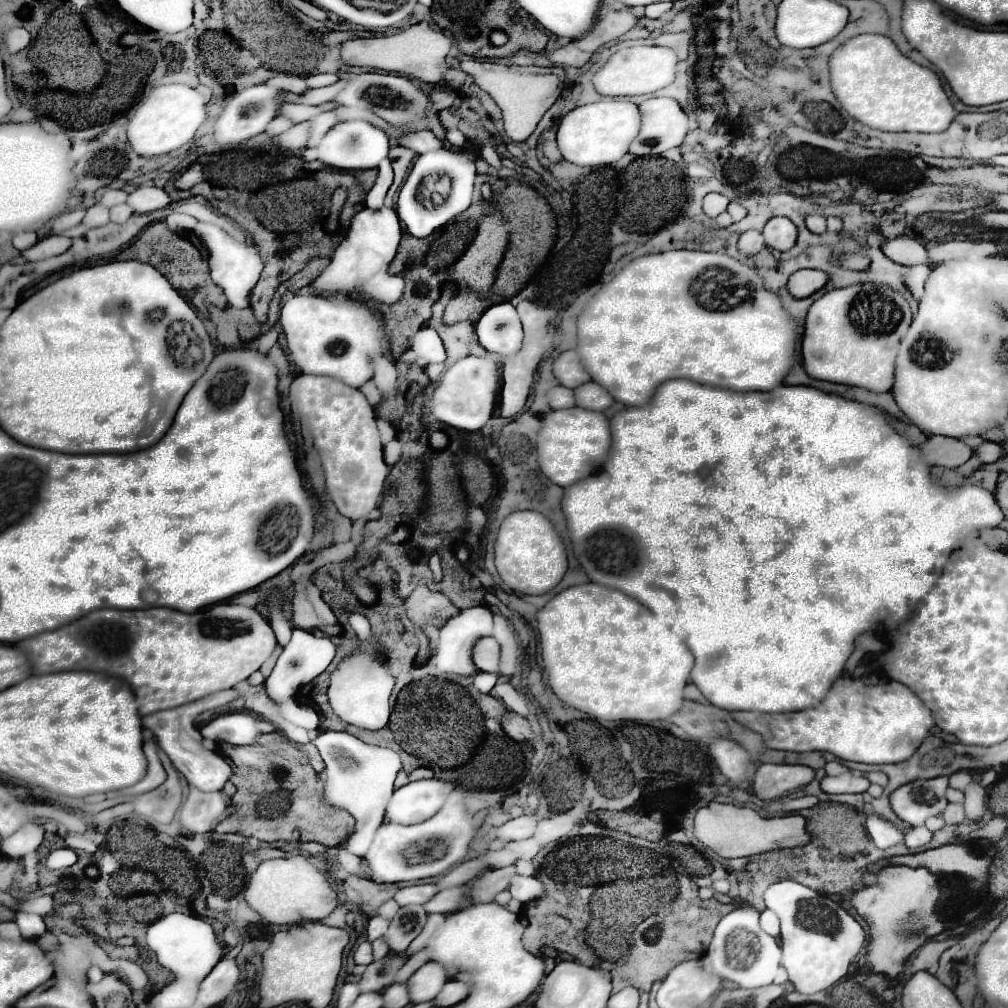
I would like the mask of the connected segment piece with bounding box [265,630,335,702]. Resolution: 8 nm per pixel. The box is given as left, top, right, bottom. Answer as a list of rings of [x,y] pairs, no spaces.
[[[293,630],[289,644],[283,646],[283,652],[277,658],[277,664],[275,664],[271,676],[265,682],[269,698],[273,698],[277,702],[291,698],[291,694],[295,694],[295,690],[299,686],[309,684],[311,680],[315,680],[329,666],[333,656],[335,656],[335,646],[333,646],[333,642],[329,638],[315,636],[315,634],[305,632],[305,630]]]

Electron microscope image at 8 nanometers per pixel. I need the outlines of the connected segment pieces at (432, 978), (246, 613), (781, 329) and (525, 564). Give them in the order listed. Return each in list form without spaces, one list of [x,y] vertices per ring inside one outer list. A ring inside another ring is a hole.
[[[437,962],[423,964],[407,980],[411,1004],[421,1004],[421,1002],[433,1000],[441,992],[441,988],[443,988],[445,982],[447,982],[447,976],[445,976],[445,970],[441,968],[441,964],[437,964]]]
[[[215,604],[207,610],[201,610],[201,612],[193,612],[193,614],[185,614],[185,612],[175,612],[171,608],[145,608],[145,610],[97,610],[97,612],[89,612],[89,616],[83,616],[67,626],[61,628],[65,634],[81,640],[81,642],[87,642],[91,644],[95,650],[97,650],[97,662],[93,662],[93,670],[97,672],[105,672],[105,674],[113,674],[113,676],[119,676],[123,680],[129,682],[129,686],[133,688],[135,696],[137,696],[137,706],[139,706],[139,714],[141,716],[147,716],[147,714],[153,714],[153,712],[159,712],[159,710],[169,710],[169,708],[177,708],[181,704],[189,704],[189,702],[195,702],[195,700],[201,700],[209,694],[215,694],[215,692],[221,692],[221,690],[227,690],[227,688],[233,688],[235,684],[239,684],[241,680],[247,680],[255,670],[259,670],[259,666],[269,658],[269,654],[273,652],[273,648],[277,646],[277,640],[275,640],[275,634],[269,626],[269,622],[255,610],[255,608],[247,608],[247,606],[237,606],[237,604]]]
[[[669,250],[669,252],[659,252],[659,254],[647,254],[647,256],[639,256],[639,258],[635,258],[635,260],[631,260],[629,264],[625,264],[617,274],[615,274],[615,278],[611,280],[611,282],[607,282],[589,302],[587,302],[587,306],[583,308],[583,312],[579,314],[579,318],[577,318],[577,346],[575,346],[575,350],[579,352],[579,356],[581,356],[581,364],[583,364],[583,368],[589,372],[589,376],[591,376],[591,380],[593,382],[597,382],[597,384],[601,384],[603,388],[607,388],[607,392],[617,400],[617,402],[623,402],[623,404],[627,404],[627,406],[641,406],[641,404],[645,404],[651,396],[653,396],[653,392],[657,390],[657,386],[661,386],[663,382],[667,382],[667,380],[671,380],[671,378],[687,378],[687,380],[693,380],[693,382],[699,382],[699,384],[709,384],[709,386],[719,386],[719,388],[733,388],[733,390],[771,390],[771,388],[775,388],[775,386],[779,386],[781,382],[783,382],[783,378],[785,378],[785,374],[789,372],[789,368],[793,366],[793,354],[795,354],[795,346],[797,346],[797,326],[795,326],[795,322],[789,318],[789,314],[781,308],[781,300],[777,298],[777,294],[773,294],[773,292],[769,292],[769,290],[765,290],[763,288],[763,284],[749,284],[749,282],[745,282],[749,288],[751,288],[751,296],[753,296],[753,300],[749,302],[749,304],[739,304],[737,308],[733,308],[733,310],[727,310],[727,312],[713,312],[713,310],[705,310],[703,306],[699,306],[697,304],[697,300],[691,296],[691,292],[689,292],[689,286],[691,286],[691,282],[703,272],[703,270],[707,270],[707,268],[713,268],[713,266],[717,266],[717,268],[725,268],[725,264],[717,264],[717,252],[699,252],[699,250]]]
[[[513,512],[497,530],[495,568],[503,586],[515,594],[545,594],[553,590],[567,572],[567,554],[553,524],[539,512]]]

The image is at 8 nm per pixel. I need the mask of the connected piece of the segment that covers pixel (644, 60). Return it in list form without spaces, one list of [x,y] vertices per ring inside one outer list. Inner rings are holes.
[[[631,46],[617,50],[603,68],[599,68],[591,82],[593,88],[603,96],[633,96],[633,94],[651,94],[669,86],[675,80],[677,70],[677,54],[669,48],[659,46]]]

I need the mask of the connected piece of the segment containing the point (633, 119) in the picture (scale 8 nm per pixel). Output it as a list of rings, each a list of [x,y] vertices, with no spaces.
[[[605,98],[601,102],[577,106],[569,114],[565,114],[557,126],[557,148],[563,160],[577,166],[615,164],[623,154],[627,154],[631,140],[639,132],[639,124],[641,116],[637,104],[627,100]]]

